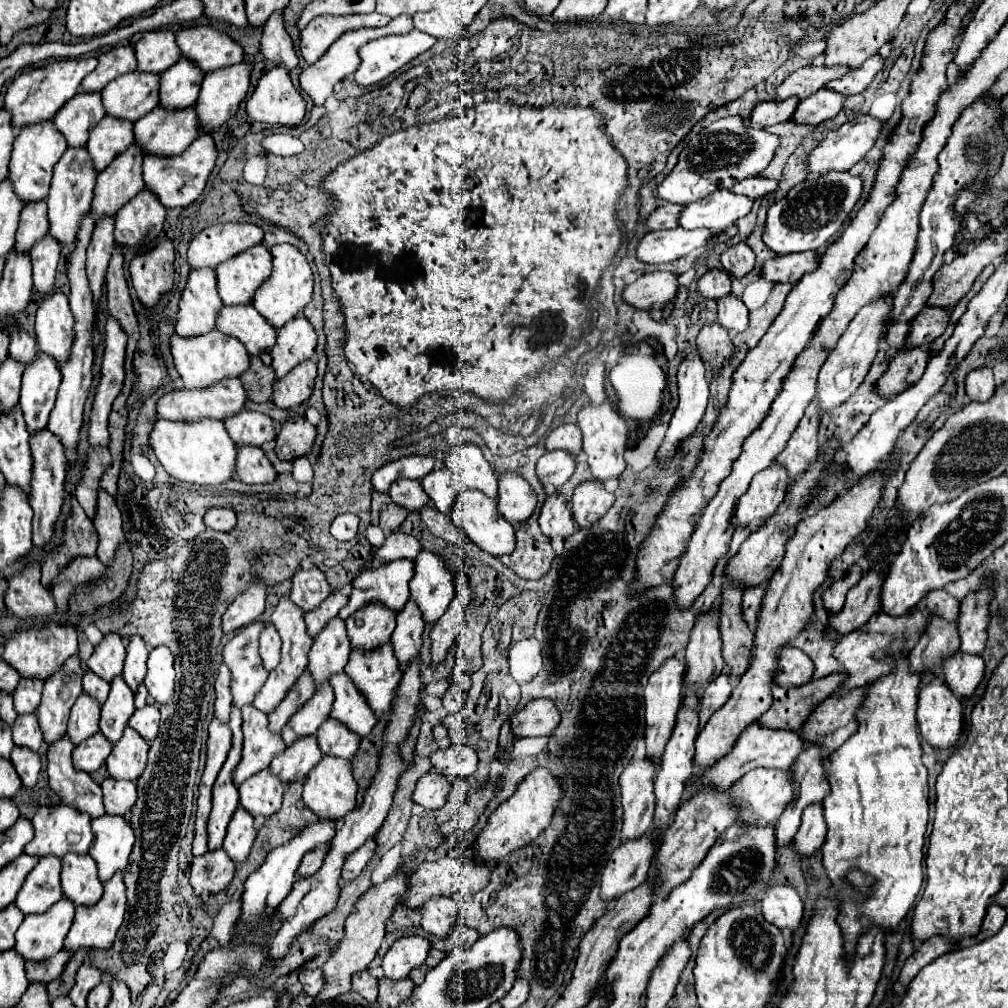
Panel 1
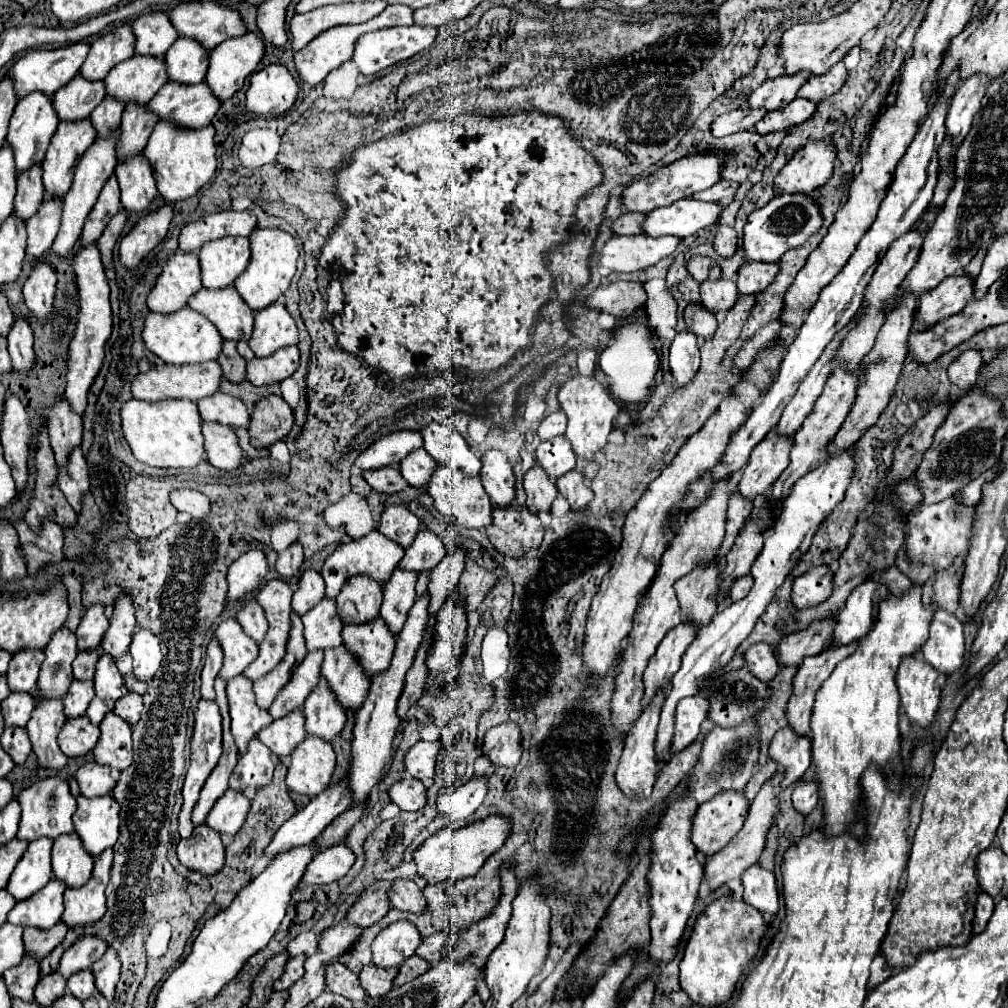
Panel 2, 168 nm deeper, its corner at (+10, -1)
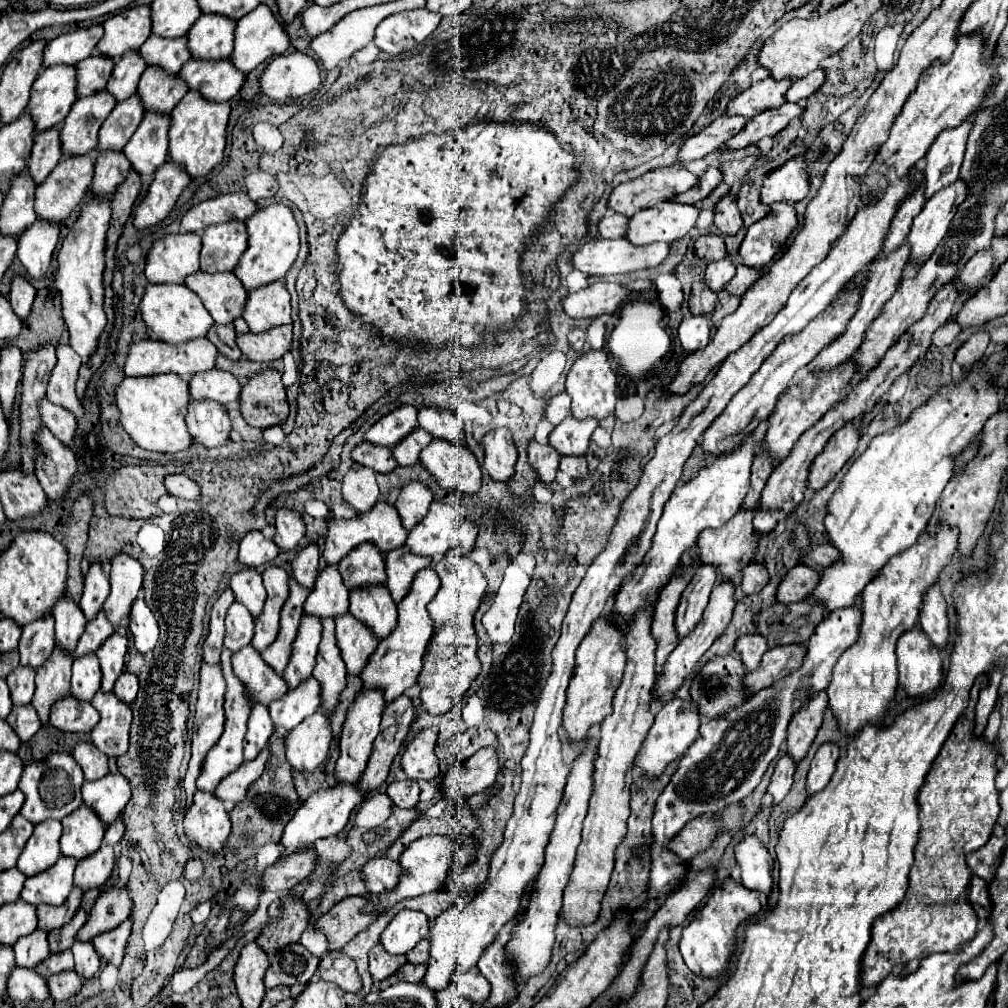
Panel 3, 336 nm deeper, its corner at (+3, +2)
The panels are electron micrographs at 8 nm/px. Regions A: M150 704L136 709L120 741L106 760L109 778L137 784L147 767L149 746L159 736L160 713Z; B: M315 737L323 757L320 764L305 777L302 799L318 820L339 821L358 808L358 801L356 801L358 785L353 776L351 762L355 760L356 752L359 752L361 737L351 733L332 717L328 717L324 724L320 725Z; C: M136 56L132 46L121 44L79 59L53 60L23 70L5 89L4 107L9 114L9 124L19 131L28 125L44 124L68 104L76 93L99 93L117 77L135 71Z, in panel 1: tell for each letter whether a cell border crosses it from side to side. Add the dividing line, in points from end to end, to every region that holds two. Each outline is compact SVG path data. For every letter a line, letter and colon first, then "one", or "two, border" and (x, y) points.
A: two, border (129, 728), (139, 736), (148, 746)
B: two, border (323, 756), (337, 756), (350, 762)
C: two, border (96, 55), (97, 64), (80, 82), (79, 91)

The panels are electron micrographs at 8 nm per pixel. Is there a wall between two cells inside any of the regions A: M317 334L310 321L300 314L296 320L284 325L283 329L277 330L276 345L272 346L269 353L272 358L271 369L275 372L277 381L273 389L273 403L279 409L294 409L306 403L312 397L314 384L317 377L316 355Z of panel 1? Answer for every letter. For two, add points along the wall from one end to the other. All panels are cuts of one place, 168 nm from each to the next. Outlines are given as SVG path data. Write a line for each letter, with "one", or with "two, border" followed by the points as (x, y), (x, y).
A: two, border (313, 359), (298, 364), (286, 376), (277, 380)

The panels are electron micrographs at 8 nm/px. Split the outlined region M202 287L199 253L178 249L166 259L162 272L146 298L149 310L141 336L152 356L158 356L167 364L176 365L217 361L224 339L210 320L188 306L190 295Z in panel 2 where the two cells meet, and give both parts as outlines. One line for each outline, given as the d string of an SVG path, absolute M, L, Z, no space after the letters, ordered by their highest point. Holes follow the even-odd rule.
M178 249L162 265L162 272L147 294L146 305L157 313L174 313L187 306L190 295L202 287L199 253Z
M188 305L175 310L174 313L148 310L141 336L152 356L158 356L167 364L176 365L217 361L224 342L216 326Z

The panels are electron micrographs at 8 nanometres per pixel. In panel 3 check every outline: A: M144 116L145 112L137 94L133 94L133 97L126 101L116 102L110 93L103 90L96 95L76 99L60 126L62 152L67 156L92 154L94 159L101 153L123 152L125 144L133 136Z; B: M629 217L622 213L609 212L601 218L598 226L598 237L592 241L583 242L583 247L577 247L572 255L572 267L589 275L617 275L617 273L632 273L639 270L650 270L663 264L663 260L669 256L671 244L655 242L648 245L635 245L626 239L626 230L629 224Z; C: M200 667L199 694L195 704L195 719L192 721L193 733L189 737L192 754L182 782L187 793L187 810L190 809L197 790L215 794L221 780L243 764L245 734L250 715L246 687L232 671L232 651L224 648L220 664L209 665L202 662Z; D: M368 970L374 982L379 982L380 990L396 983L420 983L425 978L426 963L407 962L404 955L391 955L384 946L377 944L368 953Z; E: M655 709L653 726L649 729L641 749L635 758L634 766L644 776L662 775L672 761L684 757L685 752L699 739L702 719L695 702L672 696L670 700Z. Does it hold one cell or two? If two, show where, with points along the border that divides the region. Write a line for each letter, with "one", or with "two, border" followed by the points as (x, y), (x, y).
A: two, border (117, 102), (98, 130), (97, 142), (91, 151), (92, 153)
B: two, border (597, 237), (611, 238), (625, 237)
C: two, border (220, 664), (225, 681), (224, 727), (202, 763), (196, 779), (198, 789)
D: two, border (406, 962), (392, 974), (379, 982)
E: one

